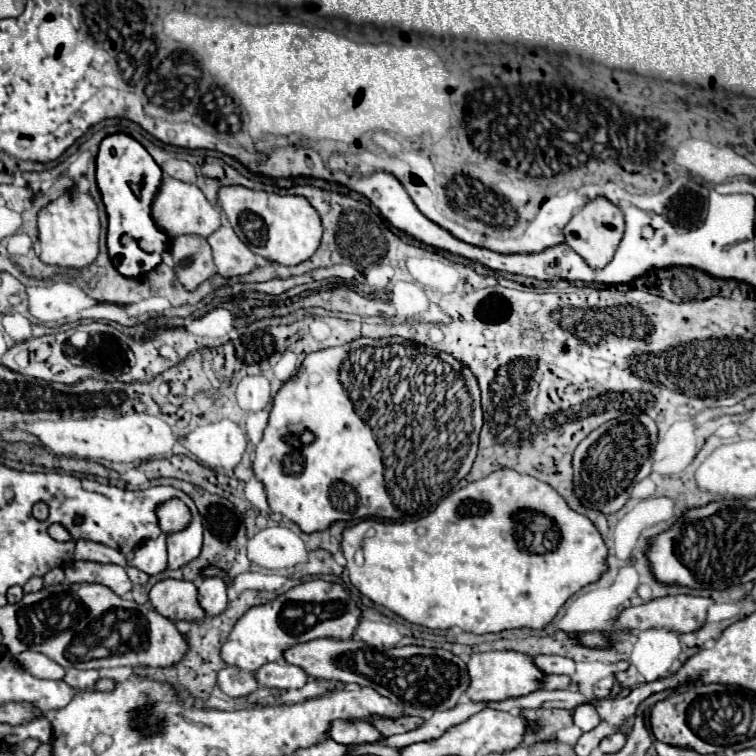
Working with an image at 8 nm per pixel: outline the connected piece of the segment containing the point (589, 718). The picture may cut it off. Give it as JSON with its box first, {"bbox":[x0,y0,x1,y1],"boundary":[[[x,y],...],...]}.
{"bbox":[574,702,600,730],"boundary":[[[586,702],[586,704],[580,704],[576,710],[574,710],[574,724],[580,726],[582,730],[592,730],[594,726],[600,724],[600,716],[596,712],[596,706]]]}

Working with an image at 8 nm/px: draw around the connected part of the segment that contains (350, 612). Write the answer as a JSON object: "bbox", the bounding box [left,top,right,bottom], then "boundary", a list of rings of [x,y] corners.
{"bbox":[222,580,358,672],"boundary":[[[308,580],[276,596],[276,600],[272,602],[252,606],[234,624],[228,640],[222,646],[222,658],[230,666],[254,672],[264,662],[282,662],[284,652],[298,642],[308,642],[312,638],[350,638],[358,624],[358,618],[358,600],[340,584],[326,580]]]}

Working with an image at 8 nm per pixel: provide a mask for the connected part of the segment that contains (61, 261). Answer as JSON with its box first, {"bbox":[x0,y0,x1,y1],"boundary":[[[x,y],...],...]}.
{"bbox":[38,188,101,268],"boundary":[[[76,188],[64,192],[48,206],[38,212],[38,240],[40,240],[40,258],[46,264],[84,268],[90,266],[98,256],[98,234],[101,231],[98,220],[98,208],[90,194],[84,194]]]}

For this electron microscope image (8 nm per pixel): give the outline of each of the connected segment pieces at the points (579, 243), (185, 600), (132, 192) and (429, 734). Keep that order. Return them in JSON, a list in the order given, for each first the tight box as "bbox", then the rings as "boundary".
[{"bbox":[564,196,624,268],"boundary":[[[596,196],[586,206],[582,206],[582,210],[578,214],[574,214],[572,220],[564,226],[566,244],[574,252],[578,252],[592,268],[604,268],[612,260],[622,234],[624,234],[622,210],[604,196]]]},{"bbox":[150,580,206,620],"boundary":[[[160,580],[150,590],[154,610],[170,620],[200,620],[206,612],[198,604],[198,590],[186,580]]]},{"bbox":[96,134,170,278],"boundary":[[[108,134],[96,156],[96,180],[108,216],[106,244],[116,270],[138,278],[160,264],[160,252],[168,248],[170,238],[156,228],[150,216],[150,204],[162,180],[162,170],[146,148],[128,134]]]},{"bbox":[378,702,484,748],"boundary":[[[466,702],[466,704],[458,704],[452,710],[444,710],[444,712],[434,712],[424,726],[420,726],[420,730],[412,730],[408,734],[396,734],[392,738],[384,738],[378,744],[384,746],[392,746],[392,748],[404,748],[410,746],[414,742],[424,742],[424,740],[432,740],[432,738],[440,738],[448,728],[462,724],[464,720],[468,720],[470,716],[478,714],[480,710],[484,710],[484,704],[476,704],[476,702]]]}]

